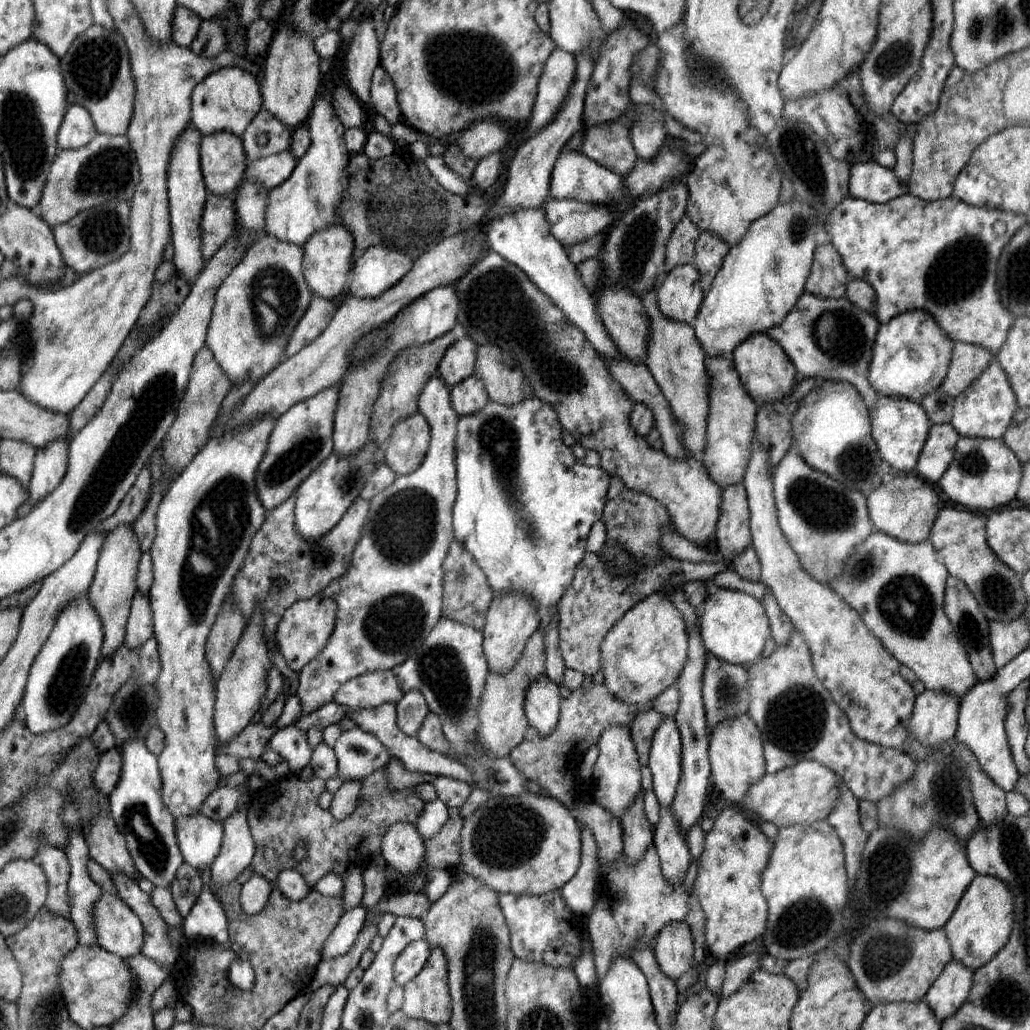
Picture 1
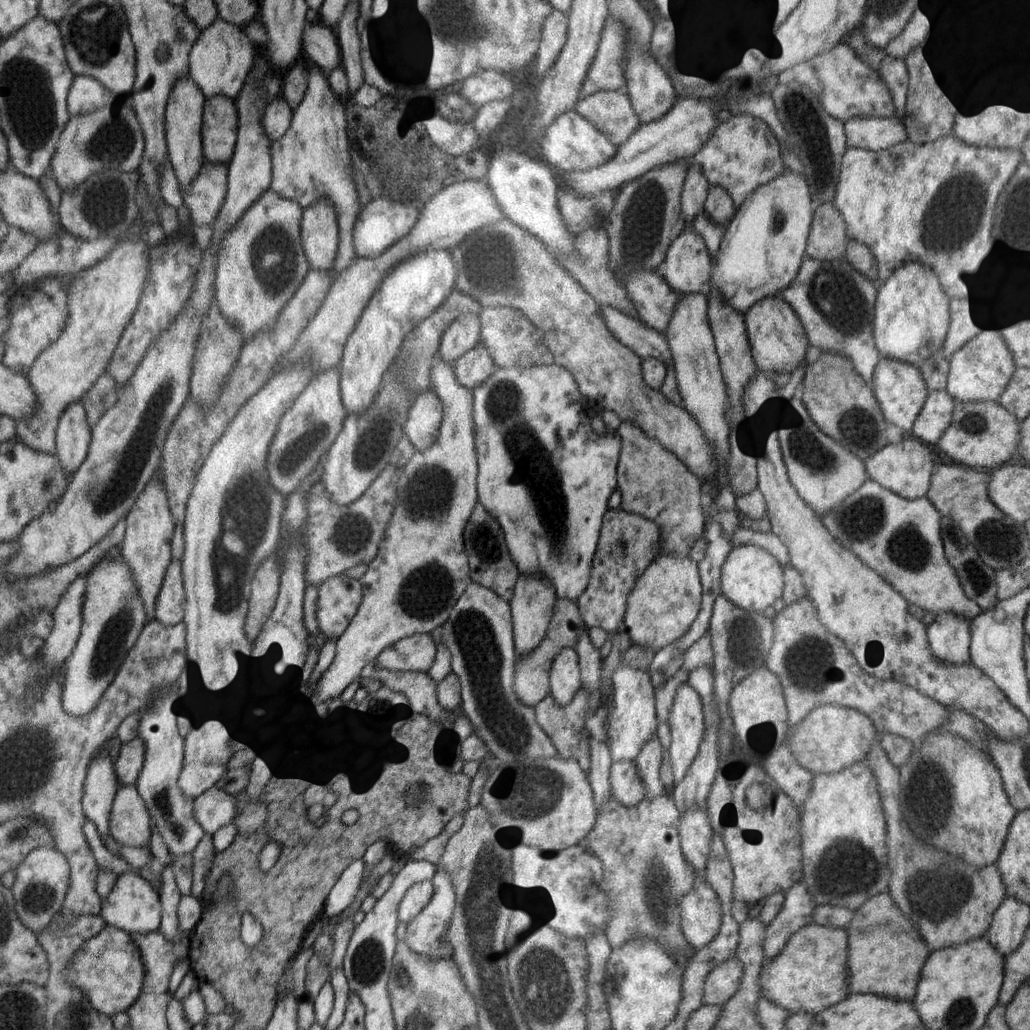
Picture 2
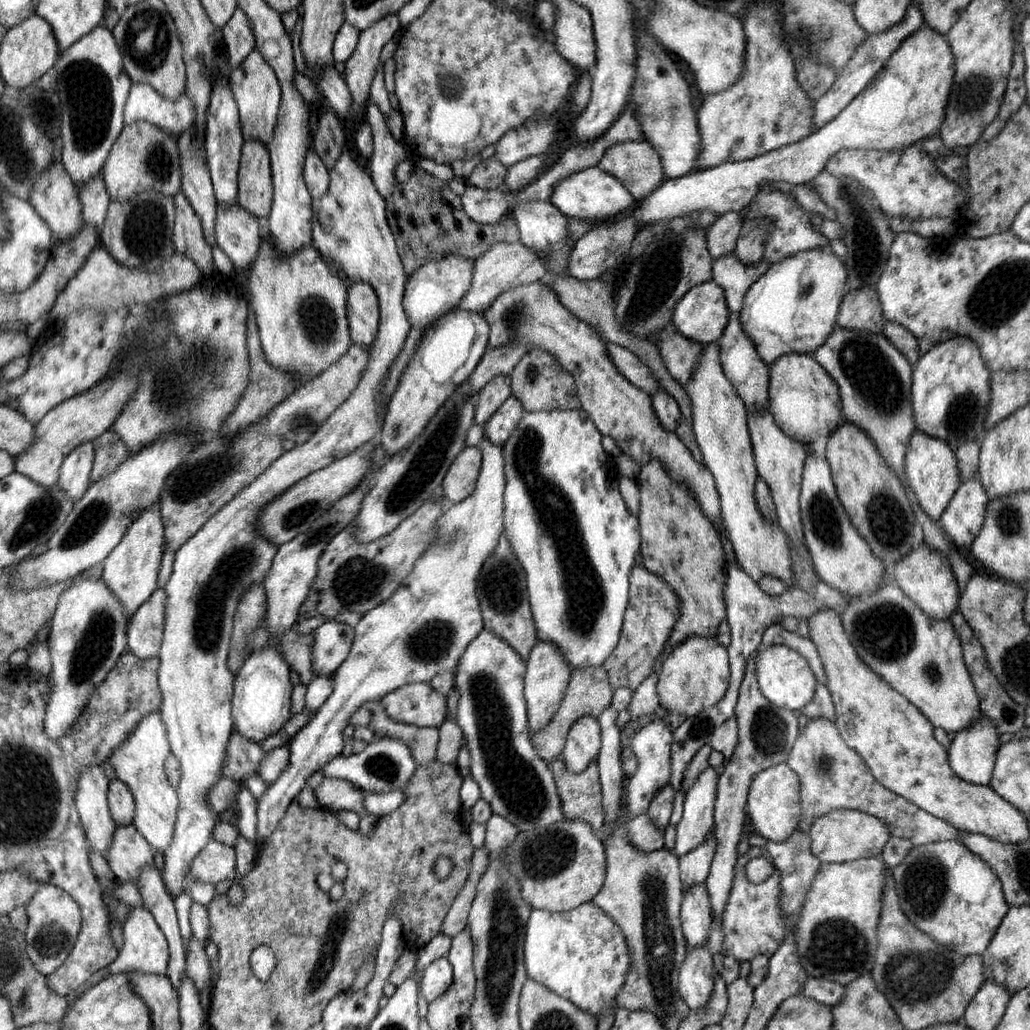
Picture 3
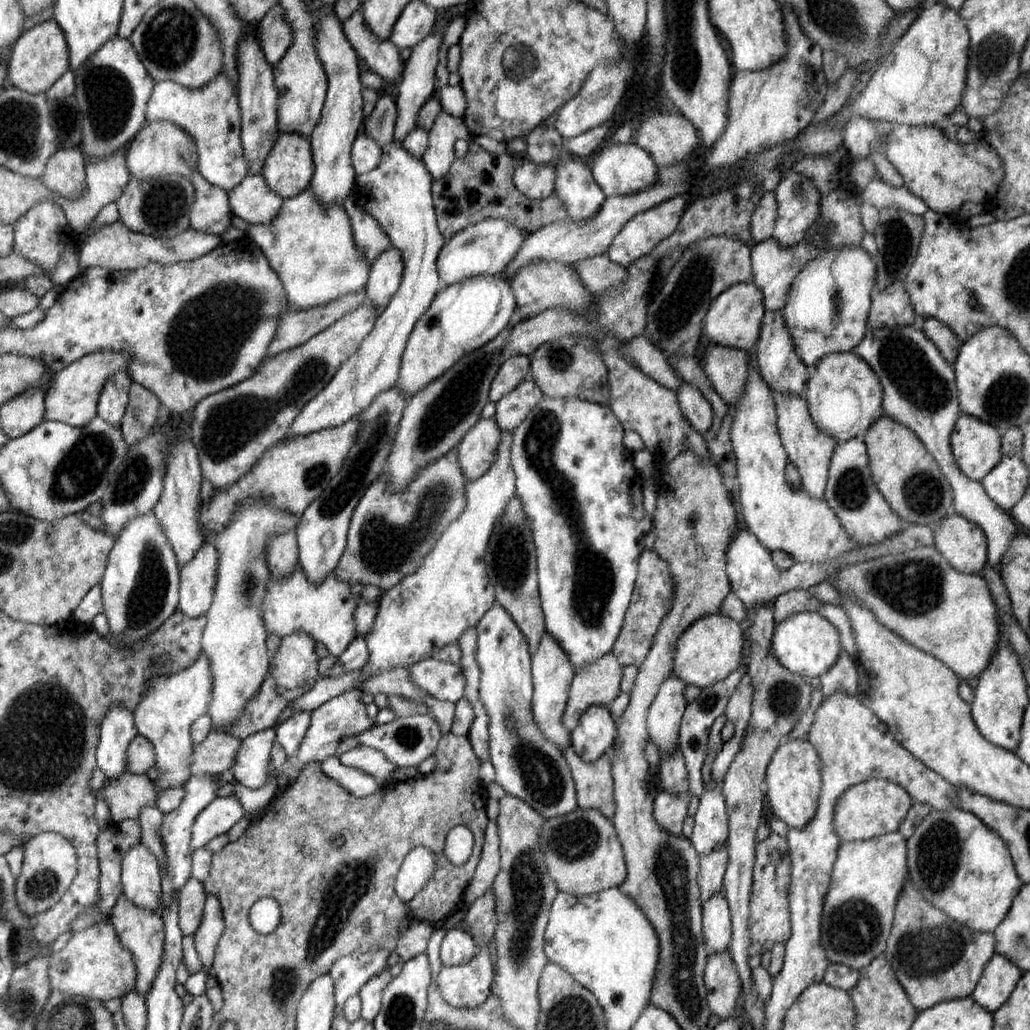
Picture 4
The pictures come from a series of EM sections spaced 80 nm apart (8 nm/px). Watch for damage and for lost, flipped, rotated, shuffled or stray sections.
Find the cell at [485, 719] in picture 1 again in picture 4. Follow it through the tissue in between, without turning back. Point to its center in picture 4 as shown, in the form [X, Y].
[599, 685]

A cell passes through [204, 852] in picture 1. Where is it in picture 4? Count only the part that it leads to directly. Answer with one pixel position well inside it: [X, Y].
[222, 816]

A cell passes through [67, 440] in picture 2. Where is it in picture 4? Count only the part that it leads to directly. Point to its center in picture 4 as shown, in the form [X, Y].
[112, 407]

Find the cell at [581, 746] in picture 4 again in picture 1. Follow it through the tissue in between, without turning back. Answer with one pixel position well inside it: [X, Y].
[544, 703]

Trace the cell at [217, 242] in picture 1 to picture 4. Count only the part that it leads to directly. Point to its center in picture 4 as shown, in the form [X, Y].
[255, 202]

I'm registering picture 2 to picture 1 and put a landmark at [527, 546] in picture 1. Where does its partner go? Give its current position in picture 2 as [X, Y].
[549, 510]

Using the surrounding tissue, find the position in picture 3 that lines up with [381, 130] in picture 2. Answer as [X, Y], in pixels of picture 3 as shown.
[414, 203]

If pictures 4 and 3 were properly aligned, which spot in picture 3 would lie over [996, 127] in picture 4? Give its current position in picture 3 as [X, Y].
[980, 154]

